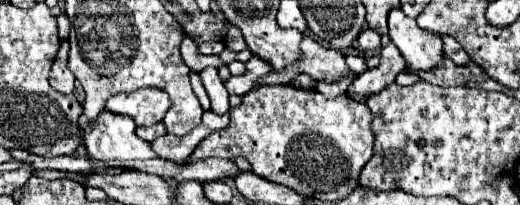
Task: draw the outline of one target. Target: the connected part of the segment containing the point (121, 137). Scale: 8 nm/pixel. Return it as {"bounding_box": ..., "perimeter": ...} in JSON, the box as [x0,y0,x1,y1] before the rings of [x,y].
{"bounding_box":[84,112,156,170],"perimeter":[[[110,112],[100,114],[100,118],[94,122],[94,126],[86,132],[86,138],[84,138],[88,154],[94,156],[96,160],[102,160],[102,162],[122,162],[122,166],[120,166],[122,170],[124,170],[124,164],[134,158],[154,158],[156,154],[152,152],[150,144],[140,140],[134,130],[136,130],[136,124],[128,116],[110,114]]]}

